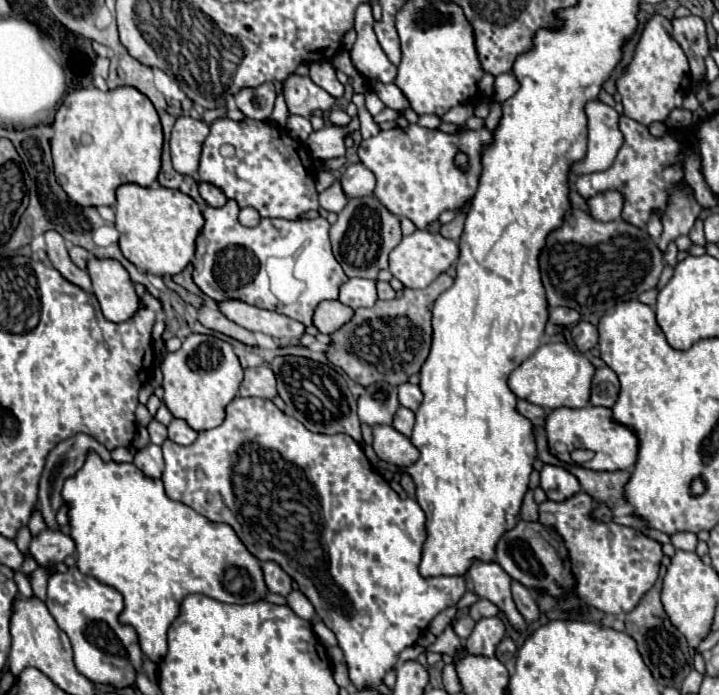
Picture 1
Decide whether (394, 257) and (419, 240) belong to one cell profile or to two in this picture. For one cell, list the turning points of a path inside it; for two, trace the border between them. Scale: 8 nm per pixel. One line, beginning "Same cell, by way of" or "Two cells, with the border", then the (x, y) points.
Same cell, by way of (405, 247)

